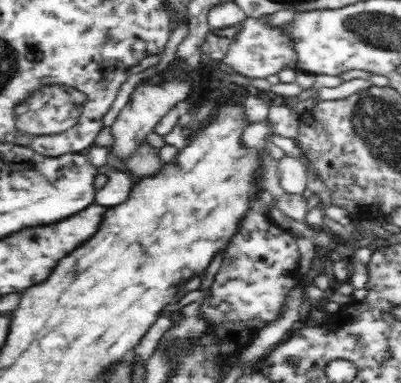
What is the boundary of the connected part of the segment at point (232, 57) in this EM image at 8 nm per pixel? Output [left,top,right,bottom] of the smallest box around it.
[224,16,297,79]

